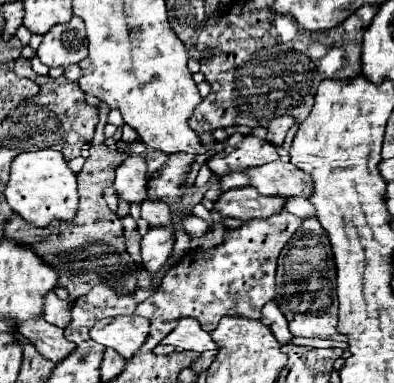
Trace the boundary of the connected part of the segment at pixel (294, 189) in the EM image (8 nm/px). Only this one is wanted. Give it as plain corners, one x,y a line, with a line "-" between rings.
282,154
276,162
248,168
244,170
244,174
248,174
250,184
264,196
282,196
282,198
304,196
308,198
310,192
314,192
310,184
310,174
296,168
288,154

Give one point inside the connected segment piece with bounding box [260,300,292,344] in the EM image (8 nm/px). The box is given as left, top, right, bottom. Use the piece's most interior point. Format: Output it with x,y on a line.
271,316

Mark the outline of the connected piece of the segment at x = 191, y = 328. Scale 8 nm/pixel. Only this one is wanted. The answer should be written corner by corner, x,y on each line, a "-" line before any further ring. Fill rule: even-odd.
184,318
176,324
176,328
162,340
162,344
170,344
176,350
194,350
194,352
206,352
216,350
216,342
208,332
204,332
194,318

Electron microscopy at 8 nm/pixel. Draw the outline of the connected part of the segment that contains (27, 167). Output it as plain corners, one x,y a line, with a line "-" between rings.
56,150
24,152
16,156
4,196
16,214
20,214
28,224
38,228
46,228
54,220
74,220
80,198
76,188
76,174
68,168
62,152

